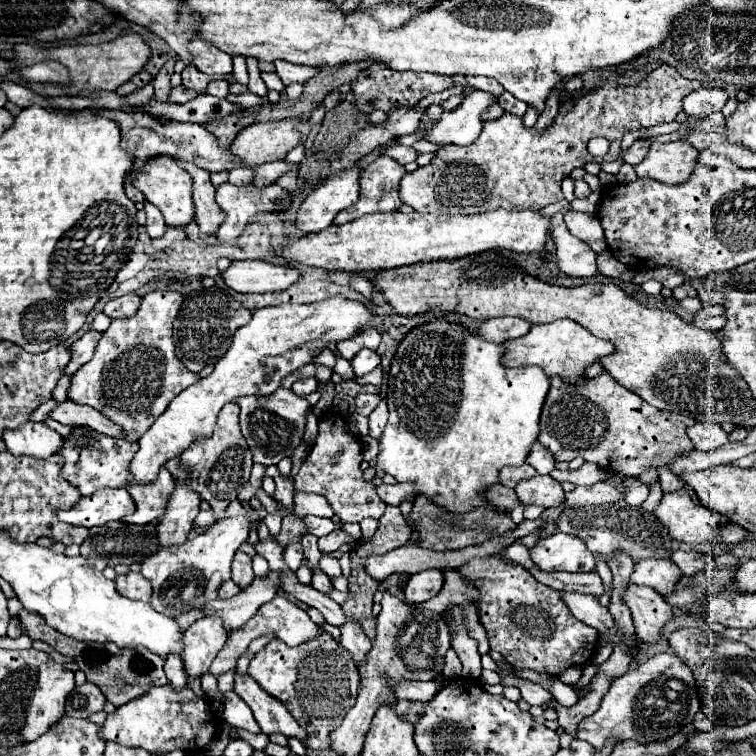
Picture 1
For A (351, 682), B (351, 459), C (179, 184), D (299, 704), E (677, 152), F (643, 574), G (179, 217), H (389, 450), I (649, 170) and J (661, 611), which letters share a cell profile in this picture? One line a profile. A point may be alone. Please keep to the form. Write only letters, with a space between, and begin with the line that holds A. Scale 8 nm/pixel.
A D
B
C G
E I
F
H
J

